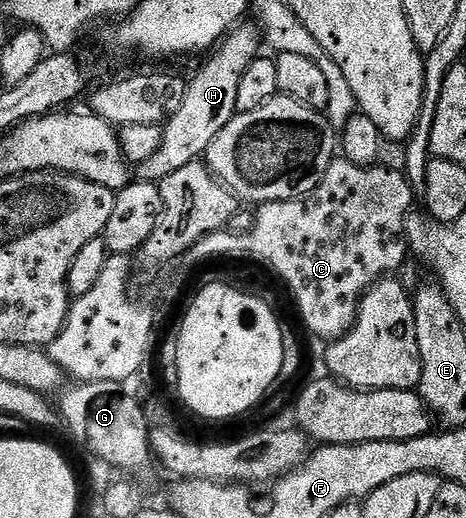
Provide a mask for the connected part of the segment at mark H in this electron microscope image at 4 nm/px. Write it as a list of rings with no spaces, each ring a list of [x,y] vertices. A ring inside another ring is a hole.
[[[250,19],[235,25],[222,38],[217,48],[207,56],[211,57],[195,71],[194,78],[191,76],[187,80],[184,103],[180,103],[180,111],[176,111],[176,115],[172,115],[172,119],[166,122],[162,130],[162,142],[160,147],[156,147],[156,155],[144,159],[144,163],[137,166],[136,173],[141,180],[161,183],[164,179],[168,179],[168,175],[172,175],[172,171],[180,171],[180,167],[188,167],[188,163],[197,161],[206,154],[212,139],[216,139],[216,135],[220,135],[220,131],[224,131],[224,127],[228,127],[230,120],[238,113],[236,95],[240,91],[240,79],[244,75],[244,71],[248,71],[248,67],[252,67],[252,63],[260,55],[261,49],[258,48],[263,48],[263,45],[262,27]]]

